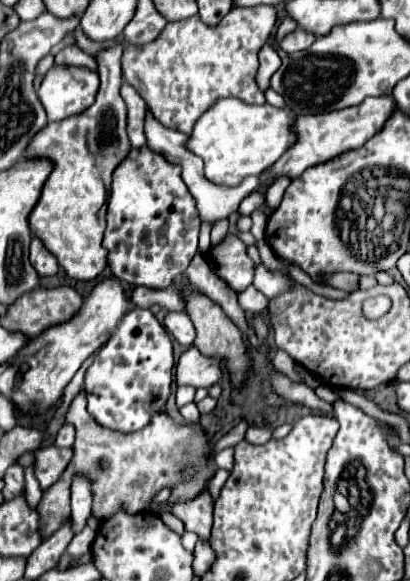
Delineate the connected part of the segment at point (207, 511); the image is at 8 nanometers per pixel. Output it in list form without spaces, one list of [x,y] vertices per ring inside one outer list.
[[[203,489],[197,497],[175,501],[169,507],[169,513],[173,513],[177,519],[183,521],[185,531],[197,533],[199,539],[209,539],[213,525],[213,499],[207,489]]]

